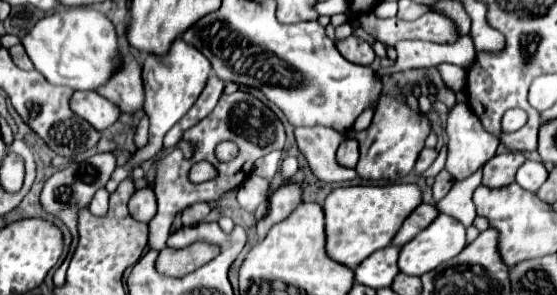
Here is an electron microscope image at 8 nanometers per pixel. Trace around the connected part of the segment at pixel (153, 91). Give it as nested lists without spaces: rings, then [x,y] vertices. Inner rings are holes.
[[[175,39],[175,43],[171,43],[171,49],[165,55],[147,55],[147,59],[143,63],[143,83],[145,83],[145,111],[147,111],[147,115],[151,119],[149,141],[147,141],[145,147],[139,147],[125,165],[117,167],[117,171],[111,175],[111,179],[109,179],[107,187],[105,187],[109,193],[113,193],[119,187],[119,183],[131,175],[131,171],[135,167],[143,165],[145,161],[149,161],[149,159],[153,159],[153,157],[157,157],[161,153],[165,133],[197,101],[199,93],[203,91],[203,87],[207,83],[209,73],[211,73],[211,63],[207,61],[207,57],[199,49],[185,43],[183,39]]]

